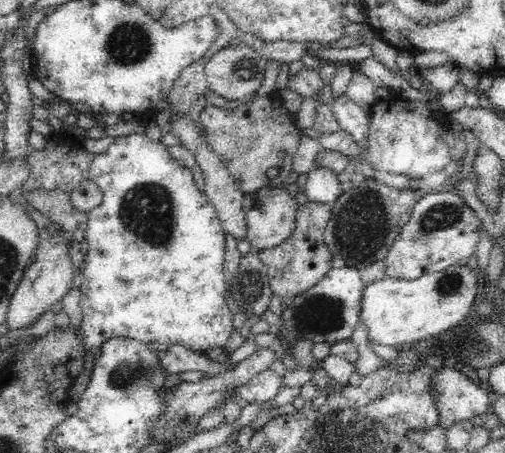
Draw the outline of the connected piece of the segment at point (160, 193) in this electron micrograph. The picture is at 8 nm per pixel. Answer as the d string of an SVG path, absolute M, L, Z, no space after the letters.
M134 133L126 137L116 137L114 143L109 146L106 153L100 155L92 163L92 171L89 172L88 180L93 181L102 190L102 203L88 212L88 223L86 223L85 240L88 242L88 253L84 256L83 285L81 286L80 307L83 313L81 328L83 329L83 340L85 348L99 347L105 341L113 337L131 337L132 339L152 343L180 344L196 353L205 353L215 347L223 347L230 339L232 333L232 316L235 309L226 301L226 283L222 263L226 251L226 232L218 217L215 205L209 200L205 192L200 191L194 181L193 170L174 160L168 149L161 142L154 143L147 135Z

